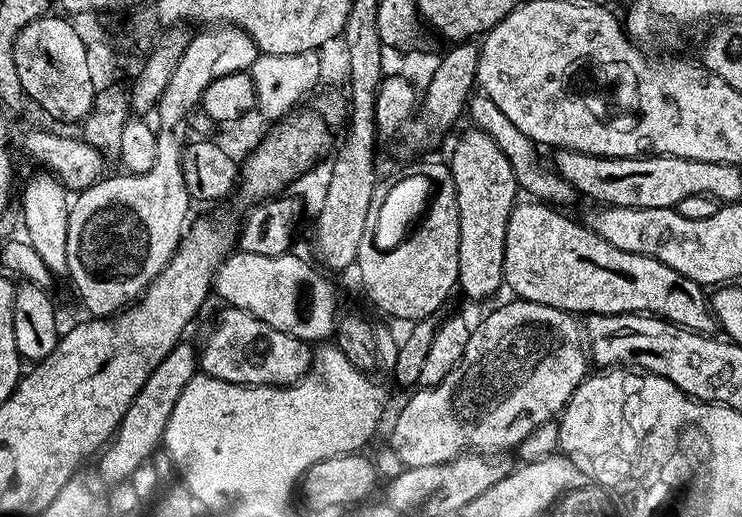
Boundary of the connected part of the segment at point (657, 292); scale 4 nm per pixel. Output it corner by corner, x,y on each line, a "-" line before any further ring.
528,202
532,204
517,203
512,209
508,225
506,226
506,250
504,251
504,284
506,288
512,291
513,297
521,300
529,300
530,302
538,302
542,306
554,306
563,312
573,314
591,314
593,316
617,316
623,312
639,312
650,316
659,316
662,320
669,320
671,324
681,324
683,328
689,328
691,332
702,332
712,334
717,331
718,325
716,315
712,312
712,306
709,297
706,295
705,289
698,282
694,282
690,278
686,278
682,274
678,274
678,270
670,270
670,266
666,266
662,262
658,262
649,256
642,254
630,254
626,250
618,250
618,246
610,246
610,242
606,242
602,238
598,238
598,234
594,234
591,228
587,228
579,219
571,220
568,216
563,216
563,211
557,210
555,207
549,206
543,202

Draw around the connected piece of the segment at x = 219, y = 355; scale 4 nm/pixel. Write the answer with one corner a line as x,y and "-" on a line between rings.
227,306
221,307
221,309
220,321
209,330
204,345
199,345
198,348
198,368
203,375
231,384
274,388
286,388
297,384
299,380
308,375
312,367
314,352
305,341
294,338
290,334
282,334
282,330
274,330
274,326
262,322
262,318
254,318
254,314
250,314
246,310

